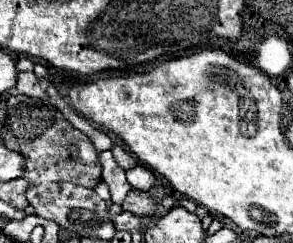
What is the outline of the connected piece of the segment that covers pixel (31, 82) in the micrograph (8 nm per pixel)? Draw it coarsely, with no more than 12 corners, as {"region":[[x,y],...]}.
{"region":[[20,73],[16,91],[28,97],[46,97],[34,73]]}

